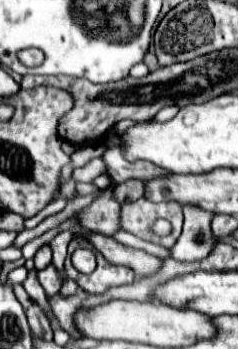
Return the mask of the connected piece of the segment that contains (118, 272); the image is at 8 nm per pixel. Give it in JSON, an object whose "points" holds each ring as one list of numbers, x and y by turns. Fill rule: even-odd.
{"points":[[73,239,69,243,69,255,65,261,65,275,67,279,73,279,83,291,93,293,93,295,101,295,105,293,109,287,119,287,119,285,127,285,133,281,133,271,129,267,121,267,121,265,111,265,107,259,103,259,101,253,97,255,97,269,91,275,83,275,79,273,73,265,71,265,71,253,79,247,89,247,93,249,93,245,89,241,83,239]]}

